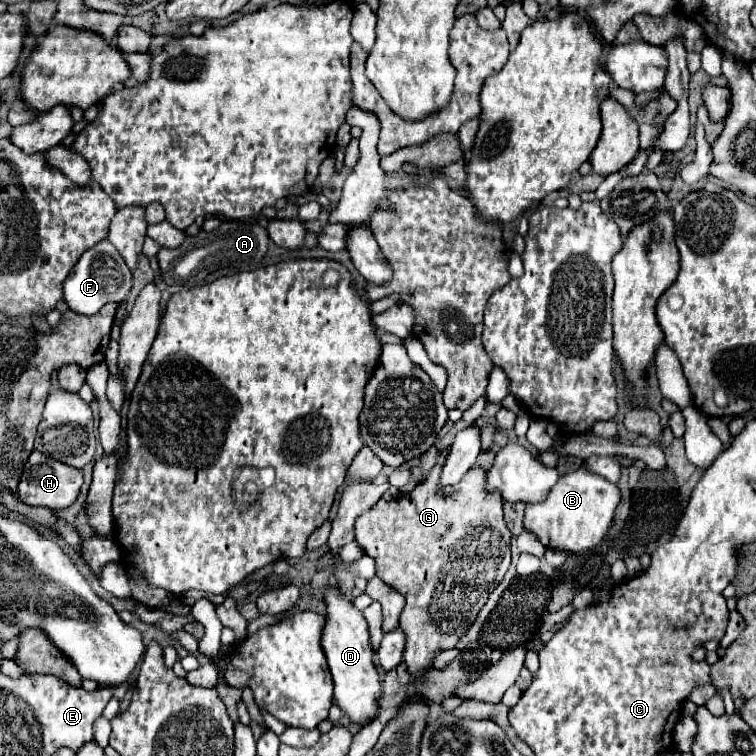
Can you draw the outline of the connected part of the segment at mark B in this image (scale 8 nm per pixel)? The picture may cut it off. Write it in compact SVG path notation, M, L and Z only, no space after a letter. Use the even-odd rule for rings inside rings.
M581 466L561 476L561 480L549 490L543 502L527 504L523 526L525 530L533 532L545 548L565 552L585 552L597 546L607 534L619 500L621 494L613 482Z

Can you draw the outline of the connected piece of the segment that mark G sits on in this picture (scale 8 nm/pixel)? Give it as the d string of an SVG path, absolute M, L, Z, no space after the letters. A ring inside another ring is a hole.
M445 452L429 478L409 496L379 500L355 524L355 538L375 560L377 576L407 600L399 628L405 634L403 660L415 676L431 668L429 662L437 652L455 648L511 564L511 532L503 520L503 500L497 492L485 496L485 470L473 468L459 484L437 488L441 460Z

